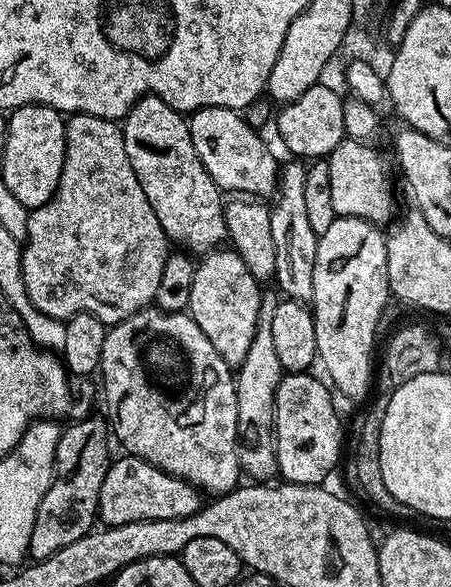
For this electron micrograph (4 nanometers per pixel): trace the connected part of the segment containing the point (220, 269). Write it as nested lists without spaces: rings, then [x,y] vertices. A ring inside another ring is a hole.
[[[231,248],[211,250],[196,263],[187,313],[199,328],[203,328],[203,336],[211,340],[211,348],[215,348],[231,368],[240,366],[243,356],[247,356],[251,349],[251,336],[255,336],[262,293],[262,287],[255,276],[251,276],[247,264],[243,264]]]

